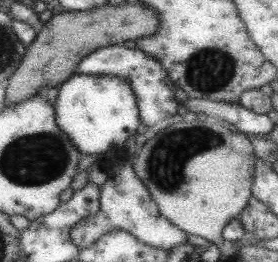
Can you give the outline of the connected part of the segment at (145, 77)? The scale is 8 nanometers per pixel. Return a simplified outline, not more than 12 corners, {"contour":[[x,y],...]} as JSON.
{"contour":[[124,44],[85,56],[75,72],[128,79],[142,126],[178,114],[161,63]]}

